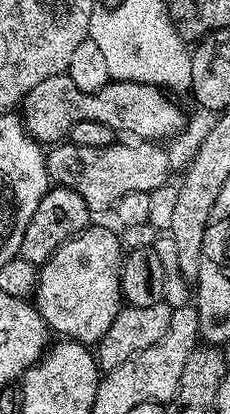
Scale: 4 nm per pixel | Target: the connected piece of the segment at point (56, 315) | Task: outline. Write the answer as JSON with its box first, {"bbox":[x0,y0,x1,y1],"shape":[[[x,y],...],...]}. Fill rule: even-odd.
{"bbox":[33,226,125,346],"shape":[[[89,226],[85,231],[78,232],[48,258],[46,264],[38,269],[38,283],[35,284],[33,293],[33,303],[52,333],[60,332],[60,337],[77,340],[88,346],[98,345],[99,339],[105,334],[105,330],[109,330],[113,318],[117,318],[120,308],[125,304],[121,282],[125,249],[120,233],[95,227]]]}

